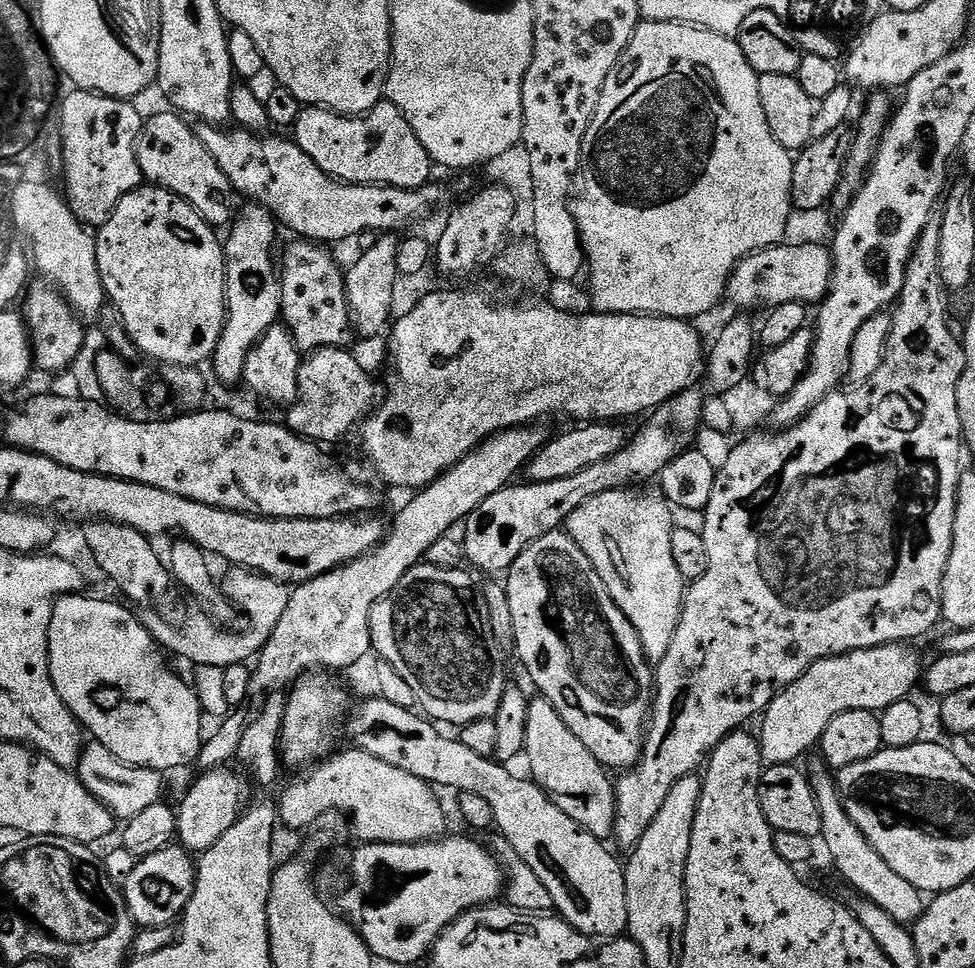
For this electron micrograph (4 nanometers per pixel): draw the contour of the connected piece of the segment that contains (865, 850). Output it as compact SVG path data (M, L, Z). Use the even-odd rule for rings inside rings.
M823 771L811 773L810 779L814 798L818 802L818 814L822 814L820 836L828 847L828 856L832 859L833 866L840 871L841 878L853 888L851 891L855 895L865 896L870 902L874 902L874 906L882 906L882 910L886 910L886 914L890 914L890 918L894 918L899 924L915 925L924 913L925 897L914 886L910 886L910 882L906 882L902 874L897 874L890 867L890 862L886 862L886 858L882 858L882 854L878 854L878 850L870 846L870 842L866 842L866 834L862 834L850 814L846 814L840 797L840 786L833 773Z

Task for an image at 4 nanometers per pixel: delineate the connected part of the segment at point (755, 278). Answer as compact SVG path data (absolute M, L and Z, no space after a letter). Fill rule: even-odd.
M783 242L774 248L763 248L753 256L747 256L728 280L726 300L736 310L748 310L761 304L771 310L779 304L802 304L816 306L823 301L832 287L832 254L823 243L786 245Z

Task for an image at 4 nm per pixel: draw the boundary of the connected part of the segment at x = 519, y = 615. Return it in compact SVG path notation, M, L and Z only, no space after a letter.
M557 530L538 538L529 548L524 549L524 553L512 563L506 573L506 587L511 617L514 618L514 630L516 631L514 652L520 655L520 660L524 663L524 668L528 671L533 686L540 691L537 693L552 703L554 710L558 710L562 722L566 722L566 726L570 726L570 730L574 730L574 738L578 738L578 742L582 742L582 746L586 746L586 750L590 750L590 754L594 754L594 758L598 758L600 764L609 770L615 770L615 768L631 770L640 761L640 754L644 750L646 725L650 719L654 695L654 668L644 657L642 642L638 638L634 626L628 621L626 614L622 614L622 610L614 602L614 598L610 598L602 578L598 578L598 570L594 570L594 562L590 562L590 558L586 558L586 554L582 554L582 550L567 531Z

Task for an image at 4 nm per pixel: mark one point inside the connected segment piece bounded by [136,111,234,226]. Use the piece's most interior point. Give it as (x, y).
(171, 156)

